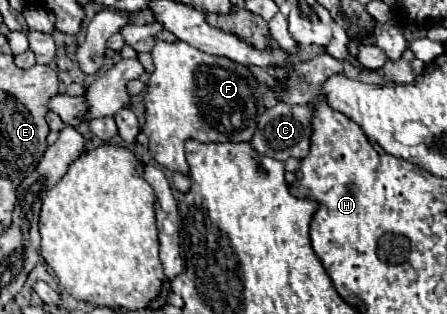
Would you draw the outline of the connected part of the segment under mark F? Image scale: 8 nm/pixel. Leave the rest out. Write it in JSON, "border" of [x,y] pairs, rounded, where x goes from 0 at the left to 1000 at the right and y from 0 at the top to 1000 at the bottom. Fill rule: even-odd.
{"border":[[[349,134],[340,153],[340,185],[349,223],[331,255],[331,287],[322,306],[327,395],[318,420],[331,433],[336,490],[358,529],[376,535],[380,548],[421,554],[421,516],[412,503],[412,452],[425,439],[443,452],[559,452],[573,408],[573,376],[595,350],[591,344],[595,274],[582,268],[555,217],[497,178],[456,172],[412,134],[394,140]]]}

